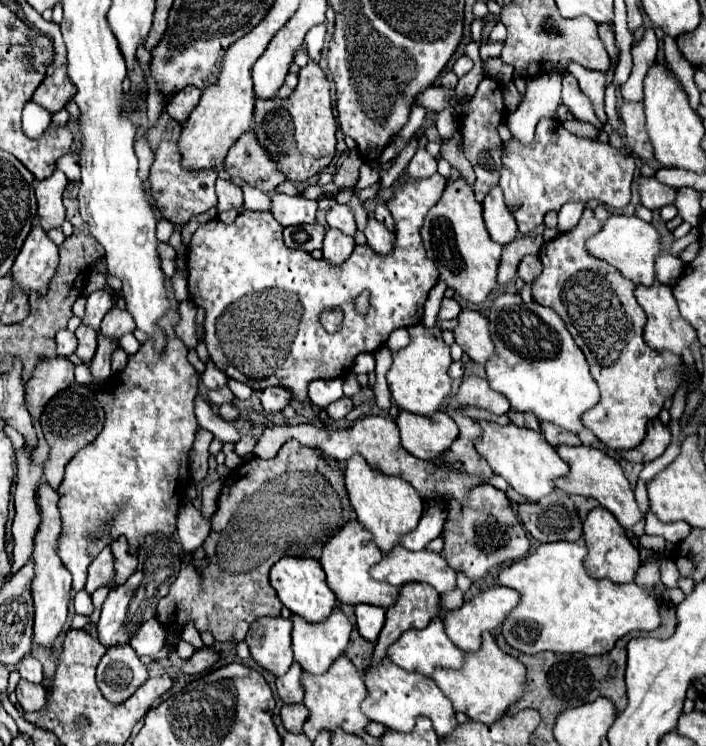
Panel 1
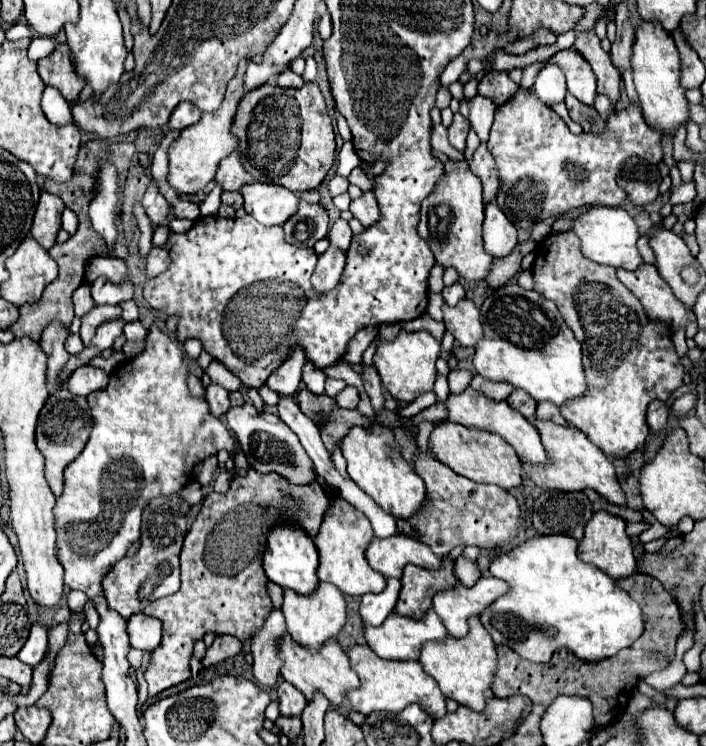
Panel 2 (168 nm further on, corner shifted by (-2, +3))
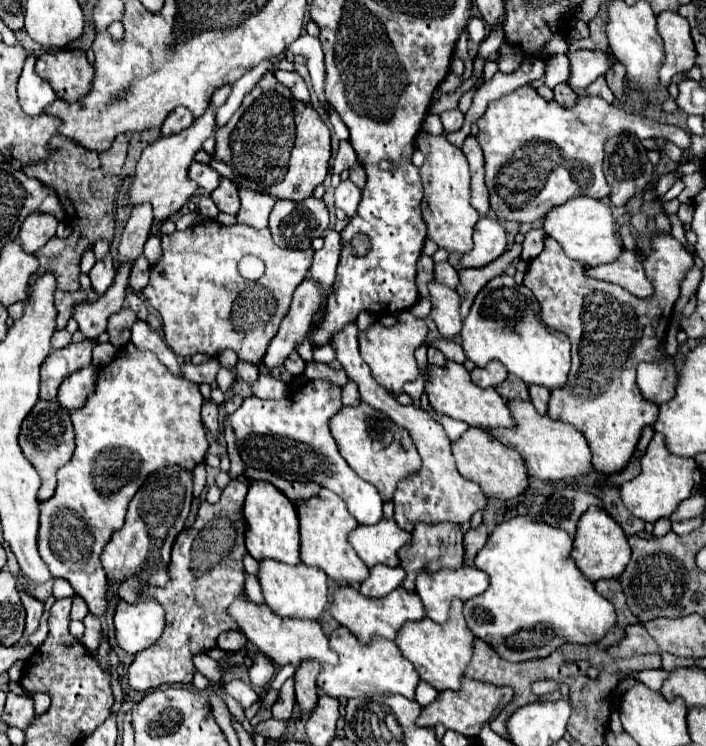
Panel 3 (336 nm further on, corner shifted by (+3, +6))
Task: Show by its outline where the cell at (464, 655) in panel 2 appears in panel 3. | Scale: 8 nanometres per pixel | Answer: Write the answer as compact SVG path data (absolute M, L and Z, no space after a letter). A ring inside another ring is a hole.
M459 598L451 600L449 618L443 624L433 622L431 618L423 618L423 622L405 622L405 626L399 630L395 644L401 650L401 654L415 666L421 680L429 682L435 690L459 690L461 676L467 668L467 662L473 654L473 634L465 626L463 618L463 602Z

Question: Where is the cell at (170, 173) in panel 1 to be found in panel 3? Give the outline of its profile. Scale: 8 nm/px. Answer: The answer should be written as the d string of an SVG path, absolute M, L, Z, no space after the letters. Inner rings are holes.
M141 204L133 208L131 218L123 230L121 242L119 242L119 258L117 262L135 262L143 254L143 244L147 242L149 230L153 222L153 210L149 204Z

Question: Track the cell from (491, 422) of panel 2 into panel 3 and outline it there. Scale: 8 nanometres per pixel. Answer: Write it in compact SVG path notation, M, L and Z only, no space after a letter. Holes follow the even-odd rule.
M447 360L445 366L427 364L429 380L425 382L425 392L429 396L429 404L433 410L453 418L463 420L469 426L481 426L481 428L513 428L511 412L505 404L505 400L495 392L495 388L479 388L471 382L469 372L463 364L457 364L453 360Z

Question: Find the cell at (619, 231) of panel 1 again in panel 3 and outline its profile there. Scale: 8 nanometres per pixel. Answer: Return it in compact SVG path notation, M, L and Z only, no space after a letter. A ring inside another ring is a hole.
M577 196L577 198L567 200L561 206L555 206L545 216L545 222L543 222L545 234L555 238L563 246L569 258L579 260L589 266L613 262L621 254L613 228L615 228L615 218L611 216L611 206L603 200L595 200L589 196Z

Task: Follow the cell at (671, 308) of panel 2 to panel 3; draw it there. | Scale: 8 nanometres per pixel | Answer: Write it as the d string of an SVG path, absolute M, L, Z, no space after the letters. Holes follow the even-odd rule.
M623 250L615 262L593 266L593 268L585 270L585 274L595 280L619 284L621 288L625 288L627 292L631 292L639 298L643 298L643 296L649 298L653 294L653 286L647 280L637 254L629 252L629 250Z

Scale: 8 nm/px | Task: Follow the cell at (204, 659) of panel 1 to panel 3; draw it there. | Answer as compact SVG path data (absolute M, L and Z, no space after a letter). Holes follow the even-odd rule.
M229 630L229 632L223 632L217 640L217 646L227 650L227 652L239 652L243 650L243 646L247 644L247 638L243 638L241 632L237 630Z

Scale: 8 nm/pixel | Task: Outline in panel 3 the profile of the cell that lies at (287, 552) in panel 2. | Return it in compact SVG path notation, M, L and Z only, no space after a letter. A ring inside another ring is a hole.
M249 480L249 490L245 498L243 518L247 522L245 528L245 546L247 552L255 560L273 558L285 564L299 564L299 520L297 520L297 508L295 504L273 484L269 482L257 482Z

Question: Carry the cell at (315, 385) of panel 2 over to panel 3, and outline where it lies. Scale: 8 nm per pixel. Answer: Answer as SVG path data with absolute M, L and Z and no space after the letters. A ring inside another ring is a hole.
M291 352L291 354L285 358L283 366L285 366L285 370L287 370L289 374L293 374L293 376L303 374L303 370L305 370L305 362L301 360L301 356L299 356L297 352Z

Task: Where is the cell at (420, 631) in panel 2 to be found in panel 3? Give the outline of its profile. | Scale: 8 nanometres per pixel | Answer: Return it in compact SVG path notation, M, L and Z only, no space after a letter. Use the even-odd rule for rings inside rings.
M339 586L333 592L333 604L329 612L341 626L347 626L363 642L369 642L373 634L381 634L387 640L395 640L395 634L407 620L421 620L425 616L419 596L415 592L407 592L403 586L399 586L397 590L393 590L383 598L365 598L353 586Z

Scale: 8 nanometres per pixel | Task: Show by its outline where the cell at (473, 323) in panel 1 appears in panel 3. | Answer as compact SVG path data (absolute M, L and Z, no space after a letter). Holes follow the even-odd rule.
M429 282L429 294L431 294L431 320L435 322L439 334L443 338L455 338L461 332L461 314L459 314L459 294L443 286L439 282Z

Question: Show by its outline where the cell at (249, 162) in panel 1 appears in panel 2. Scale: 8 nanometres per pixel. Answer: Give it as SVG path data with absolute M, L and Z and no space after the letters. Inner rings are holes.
M234 151L224 161L220 161L220 167L216 171L216 183L224 187L224 191L240 191L244 185L254 183L256 179L244 169L242 165L242 153Z

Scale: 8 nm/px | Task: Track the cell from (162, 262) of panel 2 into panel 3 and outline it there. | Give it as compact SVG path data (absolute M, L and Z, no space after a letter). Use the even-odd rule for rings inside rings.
M141 256L137 258L137 262L131 266L131 276L129 276L129 290L133 292L141 292L147 282L149 282L149 274L151 274L151 266L147 260L143 260Z

